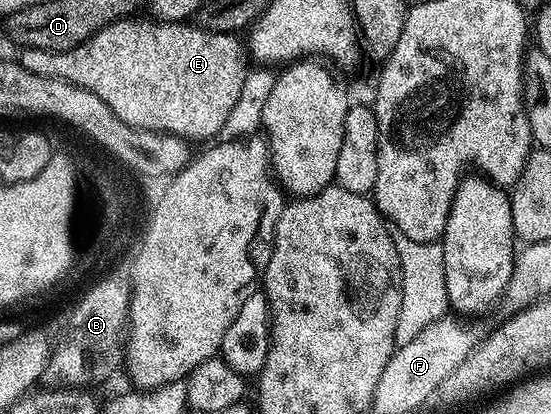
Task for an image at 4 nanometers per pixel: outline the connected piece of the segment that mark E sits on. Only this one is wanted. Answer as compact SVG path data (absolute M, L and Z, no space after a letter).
M127 19L105 25L99 33L92 35L92 39L80 43L80 47L72 47L72 51L57 53L22 49L16 60L28 71L32 71L32 75L44 75L48 79L59 77L92 91L92 95L100 95L100 99L104 99L104 103L112 107L112 111L121 121L137 129L170 133L190 143L206 140L209 142L217 138L220 127L224 127L236 99L240 96L240 86L244 84L248 72L248 57L244 52L243 42L241 45L235 34L213 33L198 28L194 23L138 20Z

